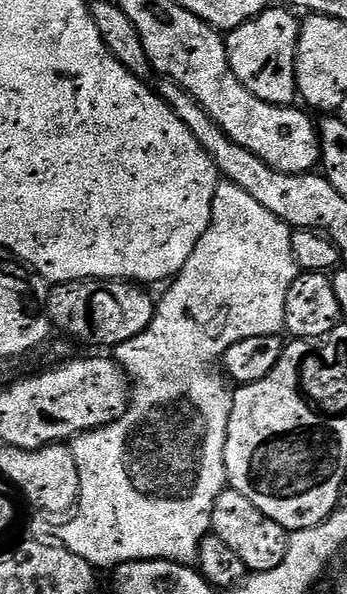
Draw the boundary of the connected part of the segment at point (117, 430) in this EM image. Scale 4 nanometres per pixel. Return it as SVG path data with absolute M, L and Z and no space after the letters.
M227 183L217 185L214 191L210 227L206 227L206 235L202 235L202 239L198 239L198 247L194 247L194 255L190 255L190 259L180 268L174 280L167 286L169 289L165 291L164 298L159 298L156 314L146 329L126 343L115 346L115 360L130 378L132 384L128 407L121 417L116 418L108 425L103 425L100 429L92 429L89 433L81 433L71 442L70 448L78 463L80 498L76 500L74 512L67 518L69 521L61 527L60 537L58 537L59 544L69 549L74 555L86 559L86 563L90 563L97 570L103 571L108 568L111 570L127 561L177 561L180 565L192 565L199 558L202 539L209 536L212 528L214 503L220 492L226 488L228 480L224 452L226 451L226 435L232 410L233 390L228 389L229 382L226 380L225 374L218 371L218 362L234 343L238 343L242 339L250 339L254 335L279 334L284 329L286 295L290 291L293 279L298 276L298 266L292 254L292 231L291 225L278 219L278 215L270 215L270 211L266 211L266 207L262 207L262 203L257 203L253 197L246 195L246 191L242 191L237 185Z

